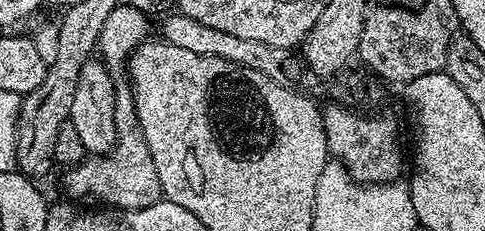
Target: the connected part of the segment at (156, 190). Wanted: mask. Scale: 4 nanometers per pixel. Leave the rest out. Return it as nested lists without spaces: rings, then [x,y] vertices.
[[[128,78],[116,80],[115,129],[117,143],[107,155],[86,157],[77,166],[66,170],[65,191],[70,200],[89,201],[94,195],[98,204],[121,211],[138,211],[147,205],[155,205],[162,198],[159,173],[155,173],[155,161],[151,161],[151,149],[143,137],[141,122],[135,109],[133,88]]]

